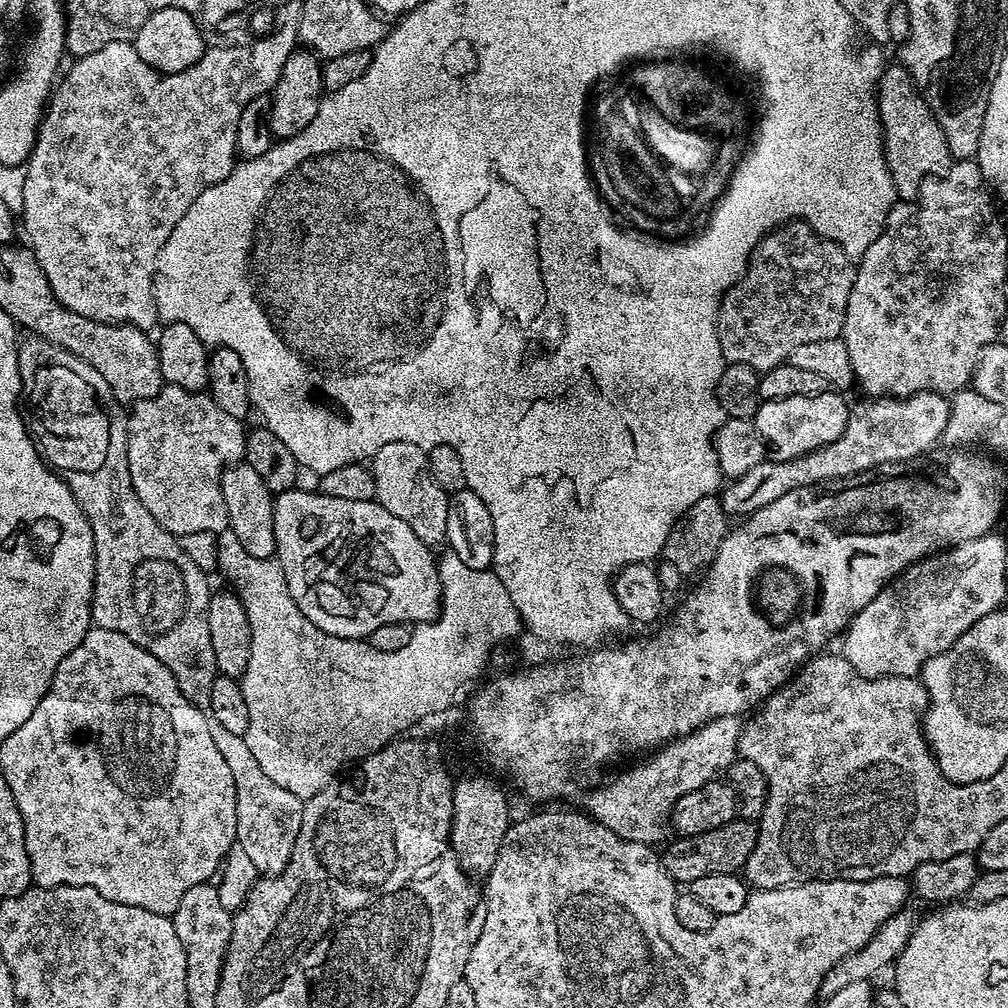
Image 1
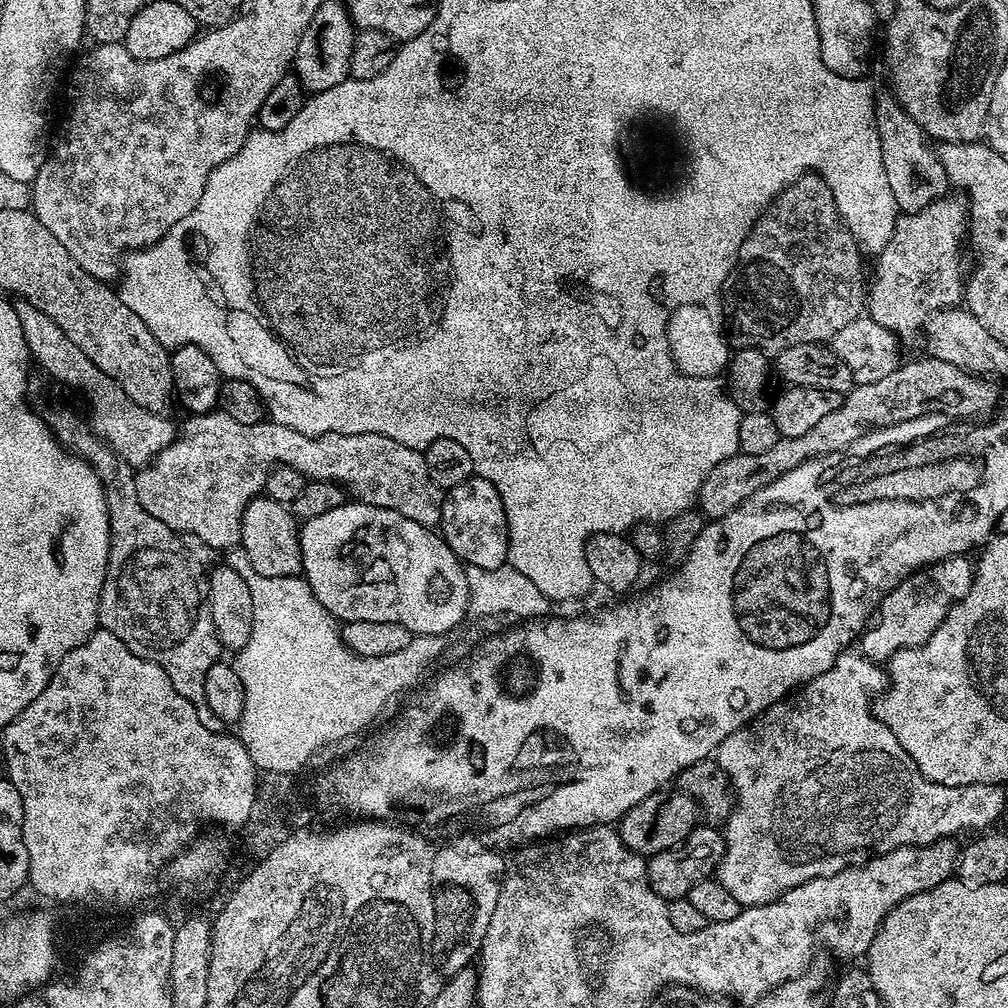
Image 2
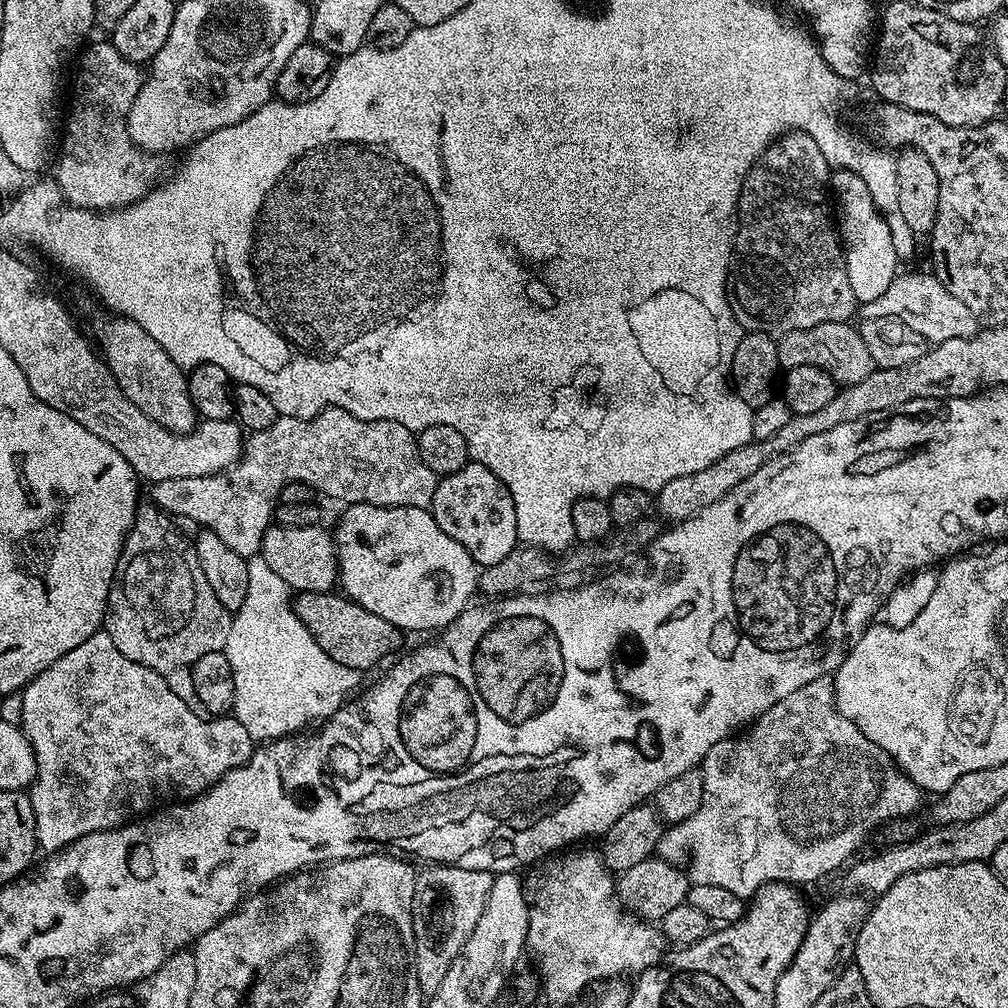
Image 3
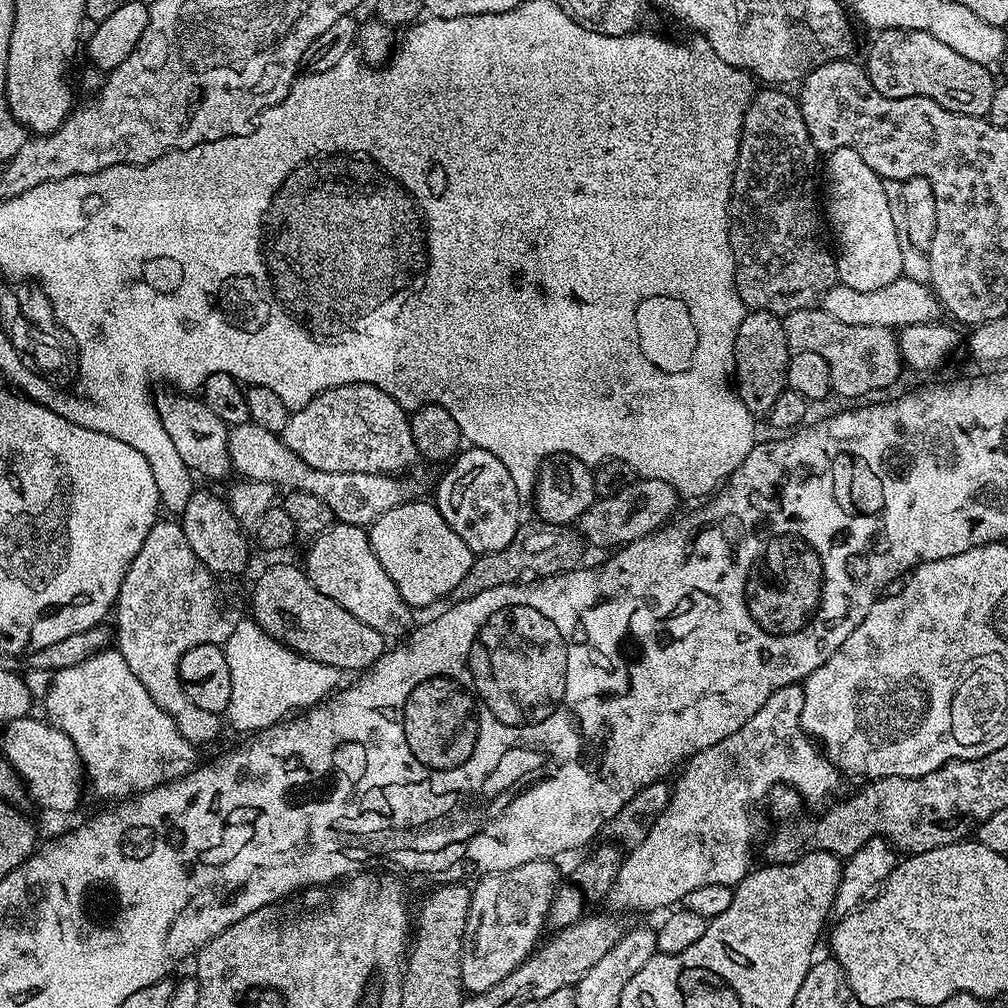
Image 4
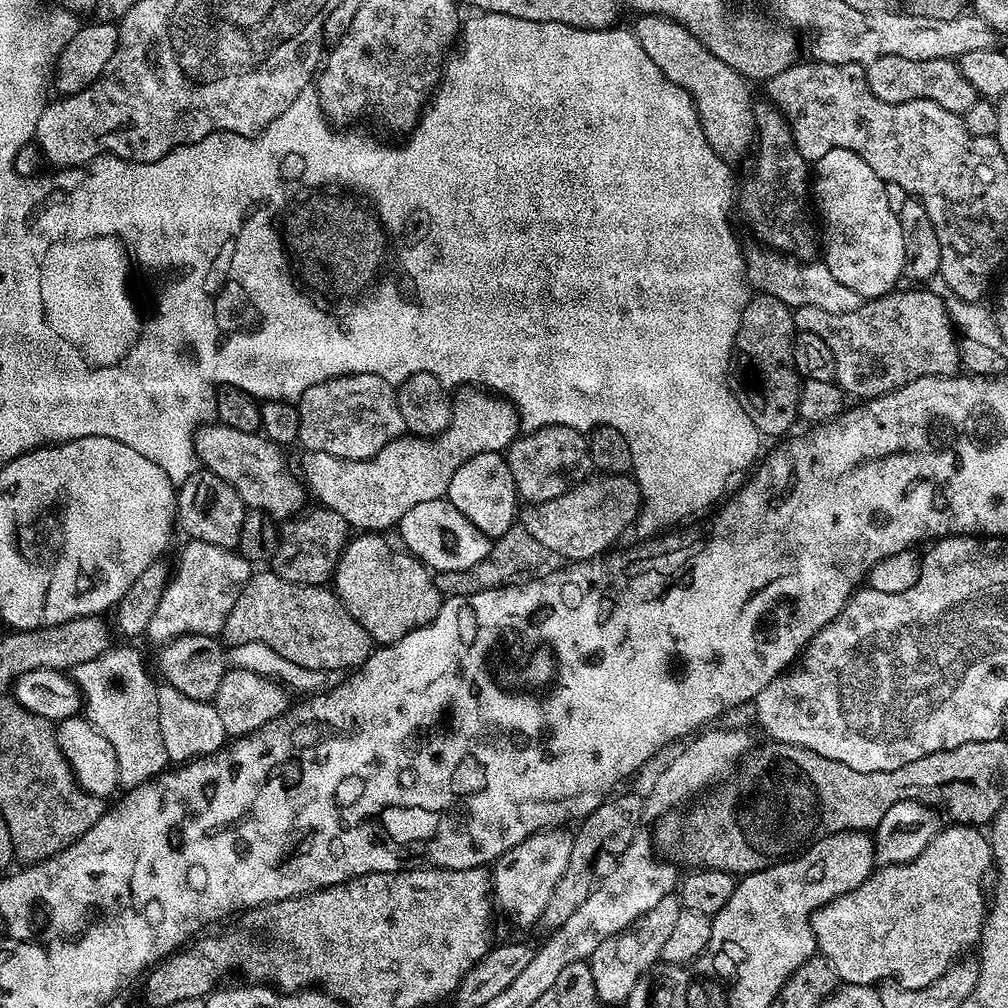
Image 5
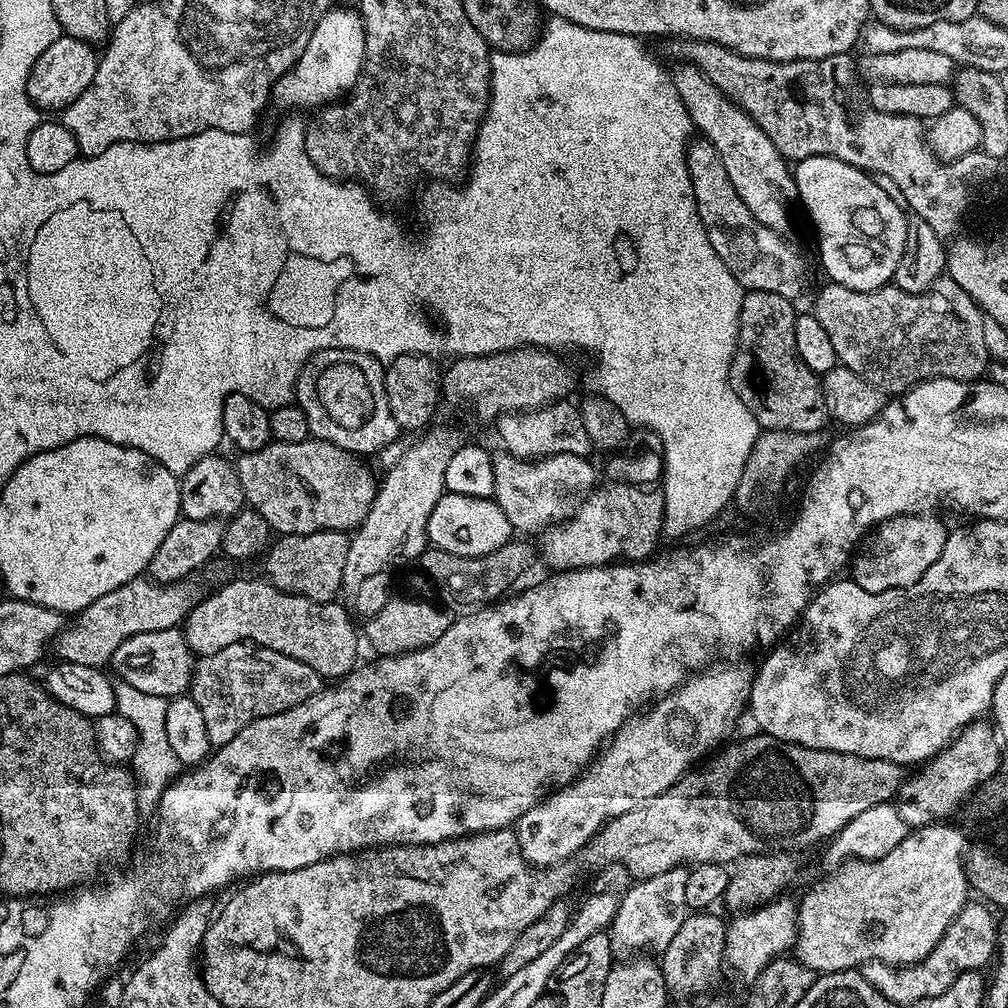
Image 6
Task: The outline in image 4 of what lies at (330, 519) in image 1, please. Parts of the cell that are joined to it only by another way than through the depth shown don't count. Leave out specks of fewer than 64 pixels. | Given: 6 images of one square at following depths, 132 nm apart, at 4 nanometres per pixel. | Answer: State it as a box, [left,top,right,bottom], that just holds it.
[367,498,474,610]

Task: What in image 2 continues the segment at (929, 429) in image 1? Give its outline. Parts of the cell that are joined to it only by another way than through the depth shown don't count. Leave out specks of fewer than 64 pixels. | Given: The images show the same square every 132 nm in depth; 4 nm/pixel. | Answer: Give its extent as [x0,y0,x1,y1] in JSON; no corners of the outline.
[698,354,1000,520]

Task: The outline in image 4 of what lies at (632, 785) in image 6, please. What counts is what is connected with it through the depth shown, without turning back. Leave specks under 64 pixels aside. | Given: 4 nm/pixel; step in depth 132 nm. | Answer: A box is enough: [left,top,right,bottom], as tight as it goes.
[460,859,558,994]

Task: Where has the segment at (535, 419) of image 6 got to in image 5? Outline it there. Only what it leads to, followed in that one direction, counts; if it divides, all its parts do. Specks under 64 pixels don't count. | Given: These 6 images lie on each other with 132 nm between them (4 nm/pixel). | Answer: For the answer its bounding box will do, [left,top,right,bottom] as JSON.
[506,426,593,505]

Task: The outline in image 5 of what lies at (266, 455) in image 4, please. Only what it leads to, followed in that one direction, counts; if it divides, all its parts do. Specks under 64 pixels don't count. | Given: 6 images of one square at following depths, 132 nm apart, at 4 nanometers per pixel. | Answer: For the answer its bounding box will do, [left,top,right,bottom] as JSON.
[298,390,518,534]

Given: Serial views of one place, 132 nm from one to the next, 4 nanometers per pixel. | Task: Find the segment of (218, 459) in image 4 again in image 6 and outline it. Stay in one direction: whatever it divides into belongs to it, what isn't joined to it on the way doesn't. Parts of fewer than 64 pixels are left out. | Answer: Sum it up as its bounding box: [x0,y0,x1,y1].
[235,438,377,536]

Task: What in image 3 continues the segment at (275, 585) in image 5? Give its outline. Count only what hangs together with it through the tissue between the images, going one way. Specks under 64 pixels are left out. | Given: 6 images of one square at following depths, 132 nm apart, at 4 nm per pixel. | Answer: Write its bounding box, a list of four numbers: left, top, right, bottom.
[294,591,402,670]

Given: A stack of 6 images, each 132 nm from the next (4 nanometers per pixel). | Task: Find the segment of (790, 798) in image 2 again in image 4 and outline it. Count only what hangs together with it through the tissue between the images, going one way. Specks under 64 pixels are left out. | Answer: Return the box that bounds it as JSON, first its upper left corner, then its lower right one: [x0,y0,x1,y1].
[606,684,842,913]

